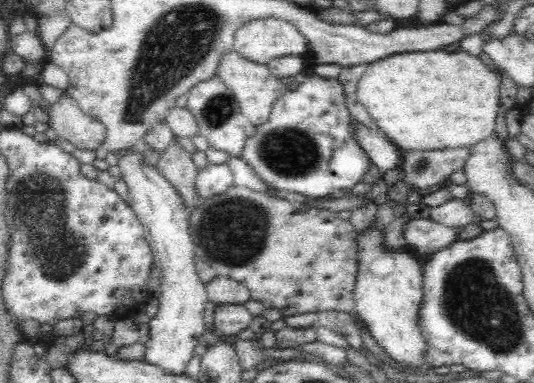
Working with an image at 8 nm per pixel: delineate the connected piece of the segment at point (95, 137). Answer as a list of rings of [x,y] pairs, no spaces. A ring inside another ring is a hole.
[[[66,91],[56,102],[48,104],[47,114],[47,122],[58,138],[69,140],[76,148],[95,150],[107,135],[106,125],[98,117],[82,111],[77,99]]]

